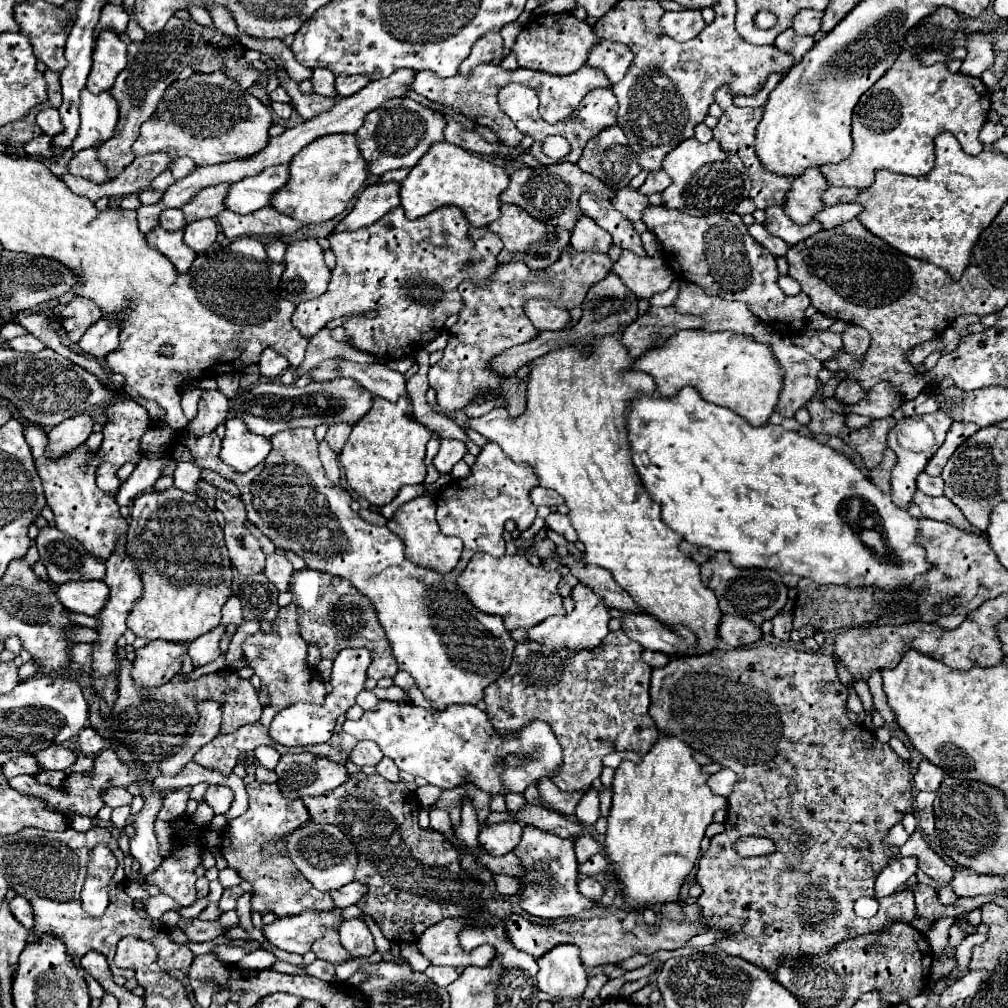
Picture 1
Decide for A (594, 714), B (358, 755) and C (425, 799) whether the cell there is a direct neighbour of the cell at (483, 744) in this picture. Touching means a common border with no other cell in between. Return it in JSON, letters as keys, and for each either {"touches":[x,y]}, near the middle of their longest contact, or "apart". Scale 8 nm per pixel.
{"A":{"touches":[523,727]},"B":{"touches":[375,744]},"C":{"touches":[435,786]}}

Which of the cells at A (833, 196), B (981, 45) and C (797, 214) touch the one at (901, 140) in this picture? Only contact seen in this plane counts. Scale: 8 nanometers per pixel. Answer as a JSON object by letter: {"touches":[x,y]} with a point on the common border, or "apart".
{"A":{"touches":[845,186]},"B":{"touches":[969,75]},"C":{"touches":[823,176]}}

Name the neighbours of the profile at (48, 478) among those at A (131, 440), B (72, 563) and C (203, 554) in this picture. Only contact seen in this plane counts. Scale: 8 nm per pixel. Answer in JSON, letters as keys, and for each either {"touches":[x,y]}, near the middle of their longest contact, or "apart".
{"A":{"touches":[95,478]},"B":{"touches":[80,543]},"C":{"touches":[128,527]}}

